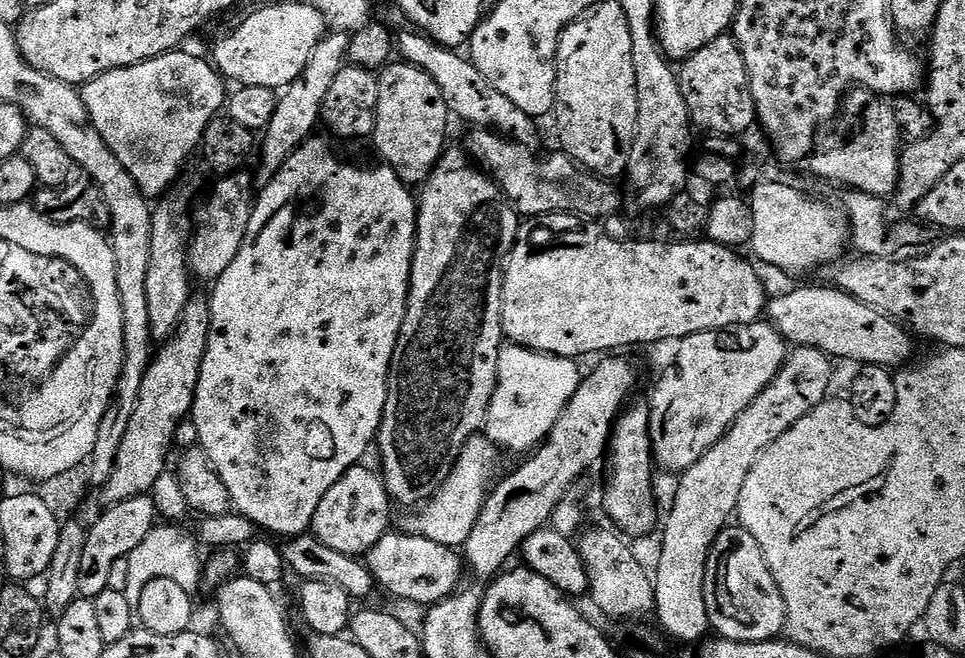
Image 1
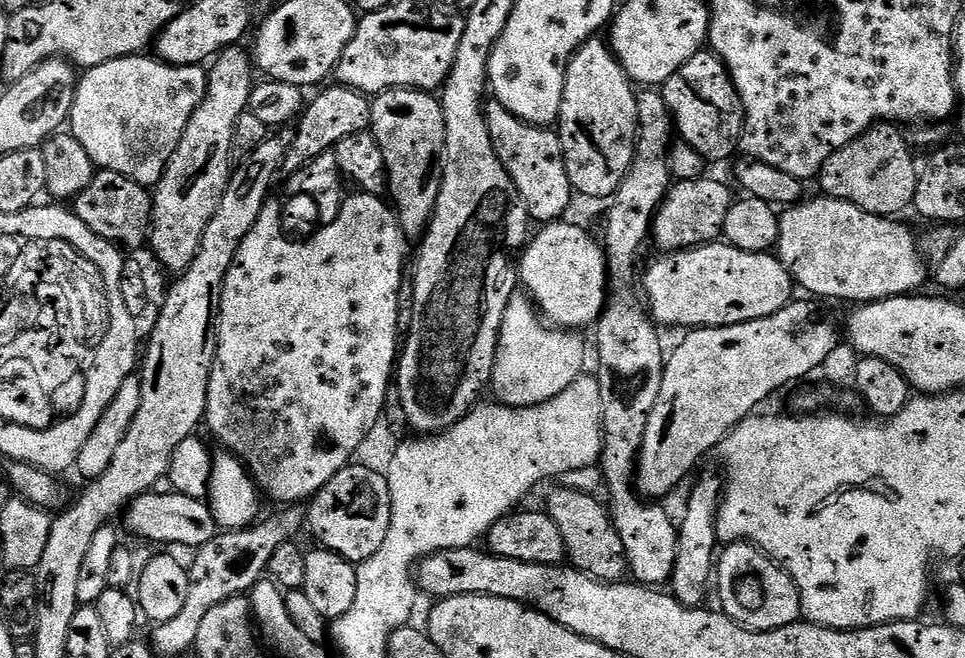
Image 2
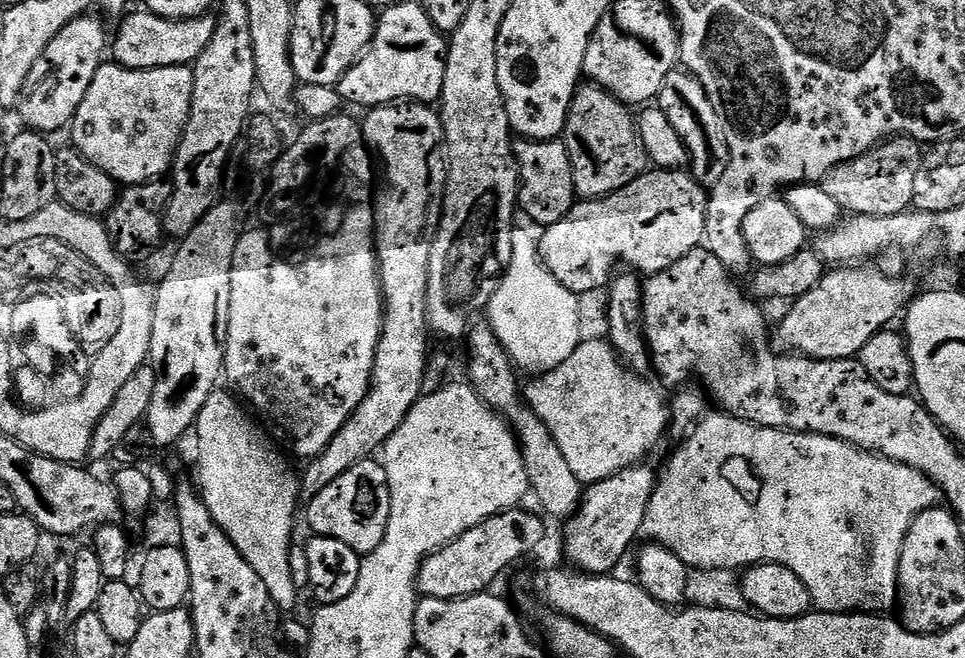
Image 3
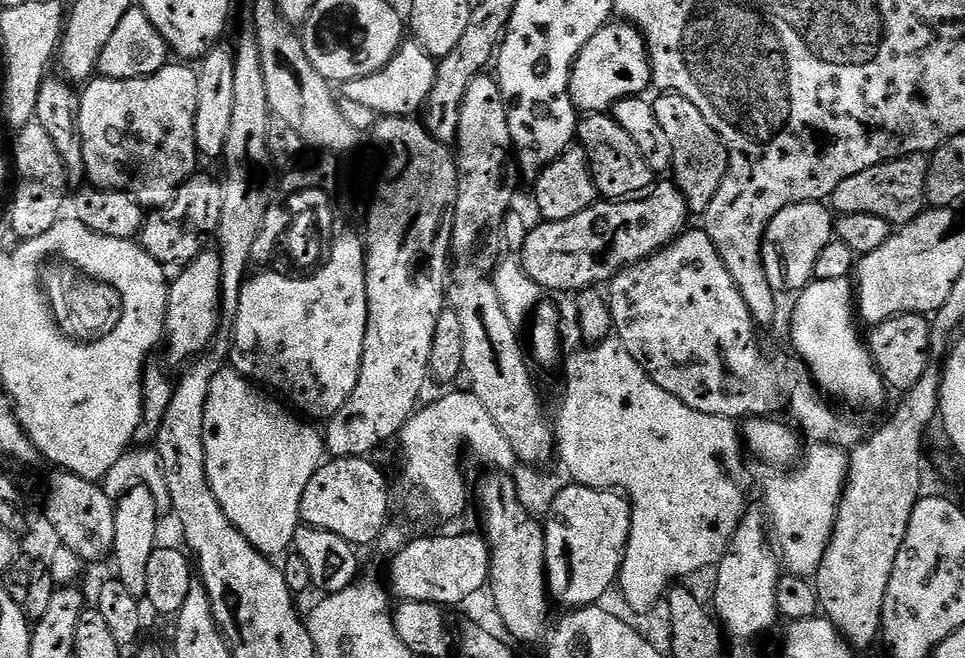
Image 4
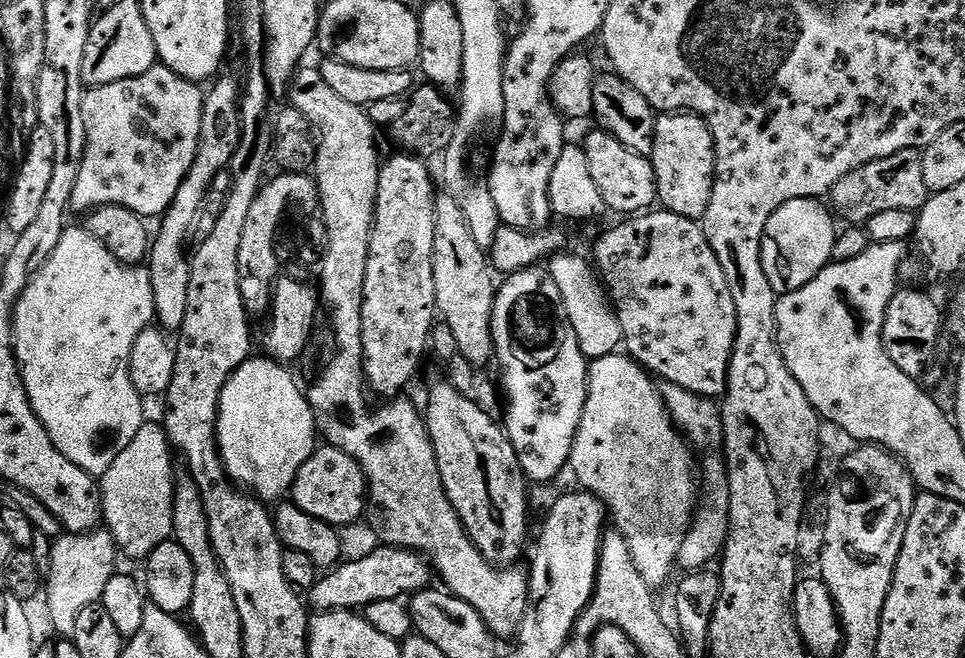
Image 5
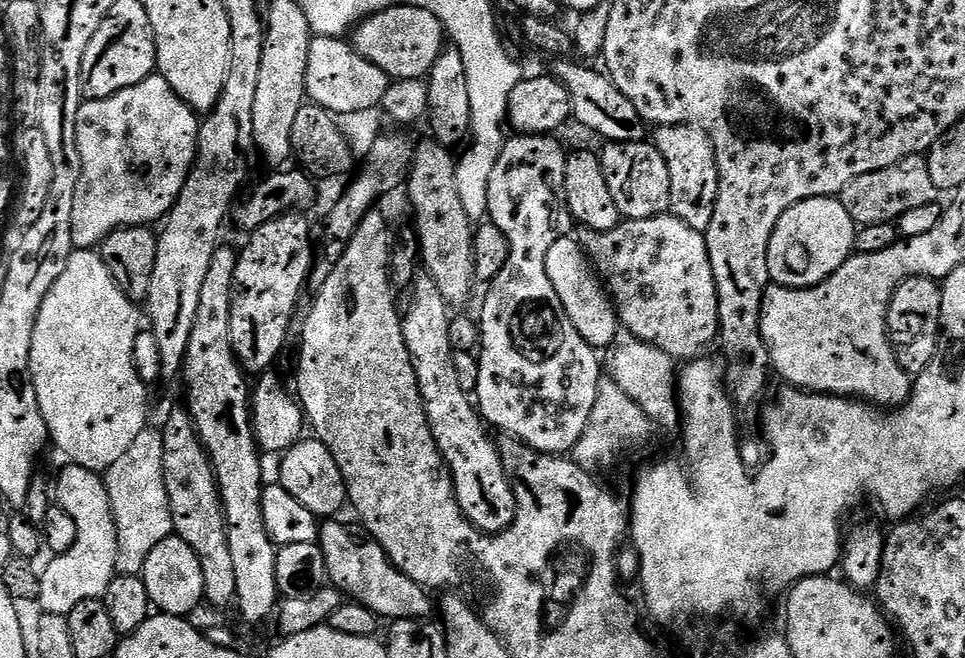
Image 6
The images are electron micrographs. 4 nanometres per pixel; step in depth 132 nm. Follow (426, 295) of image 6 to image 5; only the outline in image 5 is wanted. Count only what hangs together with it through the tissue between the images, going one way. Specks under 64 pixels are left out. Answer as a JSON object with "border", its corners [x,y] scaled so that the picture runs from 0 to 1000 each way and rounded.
{"border":[[[452,584],[444,596],[439,643],[450,678],[458,739],[482,809],[507,854],[531,860],[547,827],[548,737],[519,640],[491,609],[489,602],[475,599],[468,584]]]}

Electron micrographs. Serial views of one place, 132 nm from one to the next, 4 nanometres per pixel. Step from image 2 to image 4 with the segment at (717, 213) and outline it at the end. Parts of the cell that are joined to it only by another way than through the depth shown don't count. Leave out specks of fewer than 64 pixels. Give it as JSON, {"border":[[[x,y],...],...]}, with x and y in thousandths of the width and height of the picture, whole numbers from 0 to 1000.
{"border":[[[694,274],[686,280],[680,277],[669,295],[658,301],[637,307],[619,307],[607,319],[603,319],[603,325],[595,325],[595,331],[560,337],[552,353],[548,351],[544,357],[537,394],[547,421],[561,441],[568,442],[569,438],[572,444],[600,447],[622,435],[618,432],[629,433],[646,407],[653,401],[660,401],[662,395],[667,395],[672,389],[677,389],[683,377],[688,377],[706,356],[712,345],[712,331],[715,331],[713,310],[699,278]]]}

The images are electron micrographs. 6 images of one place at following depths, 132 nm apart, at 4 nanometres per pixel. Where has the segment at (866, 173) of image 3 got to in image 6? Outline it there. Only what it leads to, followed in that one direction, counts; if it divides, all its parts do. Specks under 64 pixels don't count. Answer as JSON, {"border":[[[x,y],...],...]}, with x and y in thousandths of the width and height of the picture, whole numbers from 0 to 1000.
{"border":[[[950,234],[935,240],[935,246],[926,246],[926,252],[918,252],[914,258],[885,271],[879,278],[875,312],[883,336],[889,343],[896,343],[923,340],[932,336],[939,319],[951,319],[951,313],[969,310],[971,304],[972,289],[964,272],[962,245],[956,236]]]}

